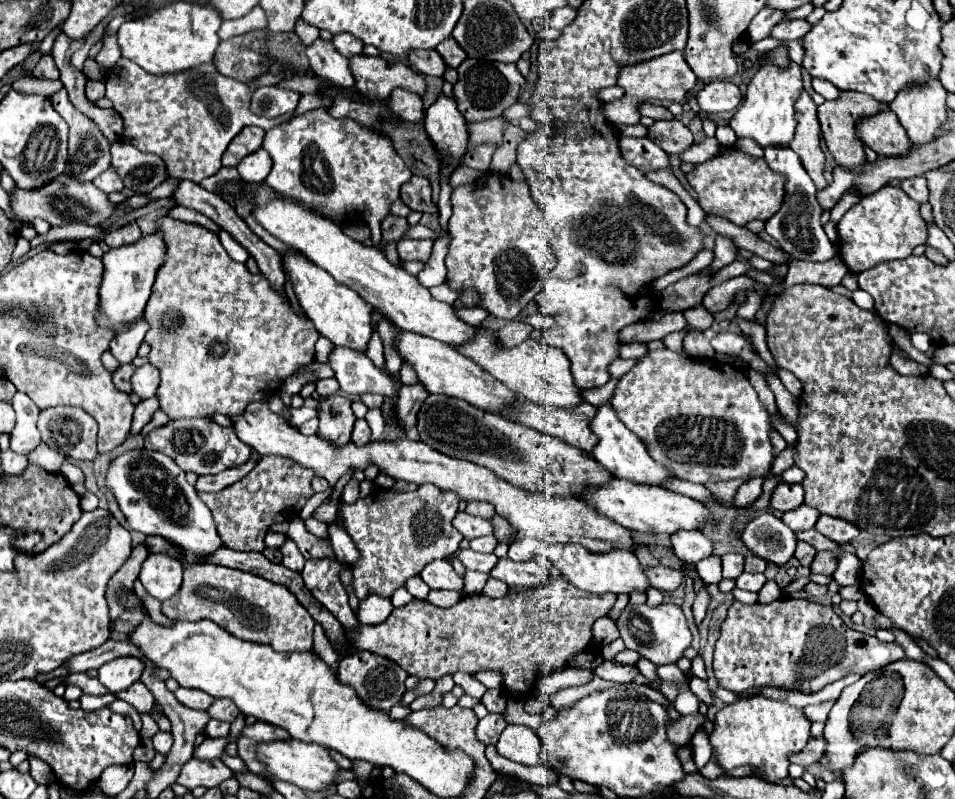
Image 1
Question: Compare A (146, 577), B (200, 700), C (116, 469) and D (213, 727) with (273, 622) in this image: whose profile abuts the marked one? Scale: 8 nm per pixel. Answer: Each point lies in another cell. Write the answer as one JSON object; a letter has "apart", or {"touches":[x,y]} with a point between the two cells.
{"A":{"touches":[179,588]},"B":"apart","C":{"touches":[192,563]},"D":"apart"}

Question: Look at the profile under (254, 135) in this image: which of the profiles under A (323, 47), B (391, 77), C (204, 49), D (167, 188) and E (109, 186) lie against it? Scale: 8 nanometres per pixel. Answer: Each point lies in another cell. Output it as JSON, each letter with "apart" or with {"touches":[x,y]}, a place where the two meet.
{"A":"apart","B":"apart","C":"apart","D":"apart","E":"apart"}

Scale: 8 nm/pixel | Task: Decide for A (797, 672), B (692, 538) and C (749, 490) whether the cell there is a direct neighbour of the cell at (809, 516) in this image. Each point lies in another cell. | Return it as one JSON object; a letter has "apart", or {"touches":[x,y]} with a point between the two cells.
{"A":"apart","B":"apart","C":"apart"}

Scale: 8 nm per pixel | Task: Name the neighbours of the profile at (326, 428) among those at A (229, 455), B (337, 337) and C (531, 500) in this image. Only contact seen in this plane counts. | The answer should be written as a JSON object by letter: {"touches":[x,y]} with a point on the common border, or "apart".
{"A":"apart","B":"apart","C":{"touches":[331,440]}}

